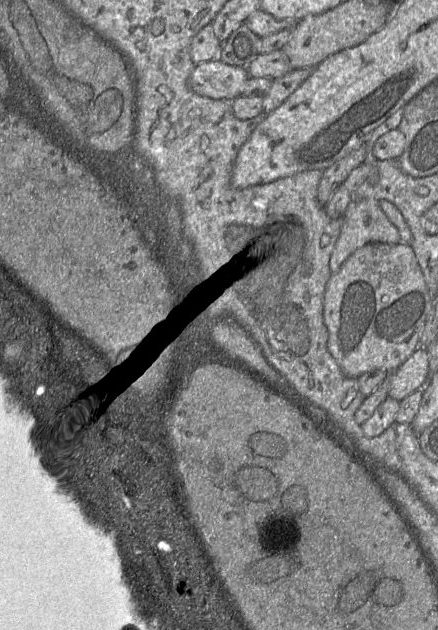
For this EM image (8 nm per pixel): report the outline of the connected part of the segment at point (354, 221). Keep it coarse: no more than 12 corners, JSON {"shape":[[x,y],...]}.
{"shape":[[352,196],[331,253],[331,275],[368,243],[400,235],[375,199]]}

